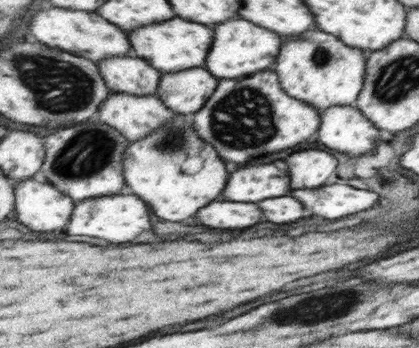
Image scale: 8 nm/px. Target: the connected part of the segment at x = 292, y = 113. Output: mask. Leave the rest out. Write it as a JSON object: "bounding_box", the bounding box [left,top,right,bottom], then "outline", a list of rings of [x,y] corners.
{"bounding_box":[193,70,322,164],"outline":[[[271,70],[241,80],[221,80],[217,96],[193,116],[197,128],[201,128],[201,136],[205,136],[209,144],[217,144],[217,152],[225,156],[225,162],[245,164],[249,158],[289,150],[307,142],[317,132],[319,122],[322,122],[322,117],[317,114],[319,111],[289,96],[277,73]]]}

